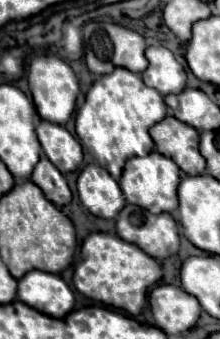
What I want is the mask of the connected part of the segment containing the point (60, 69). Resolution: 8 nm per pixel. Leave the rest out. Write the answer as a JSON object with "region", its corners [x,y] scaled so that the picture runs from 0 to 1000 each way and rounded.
{"region":[[[168,165],[132,189],[132,265],[159,301],[159,319],[195,354],[241,366],[295,366],[332,324],[359,277],[359,242],[314,189],[295,189],[268,165]]]}

